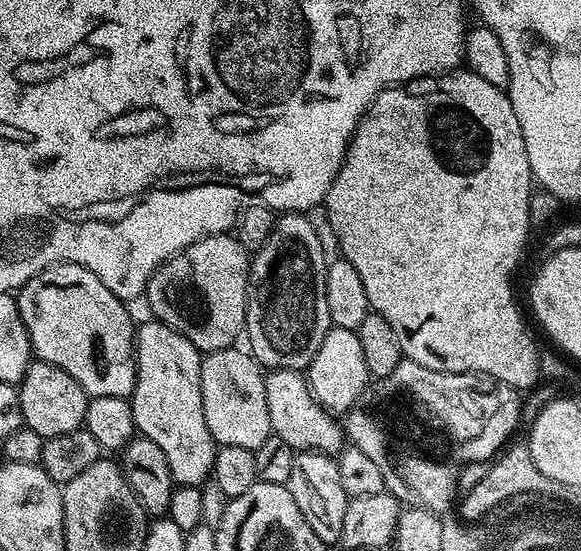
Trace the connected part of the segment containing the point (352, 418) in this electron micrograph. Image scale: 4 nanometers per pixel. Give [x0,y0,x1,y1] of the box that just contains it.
[345,358,520,513]

